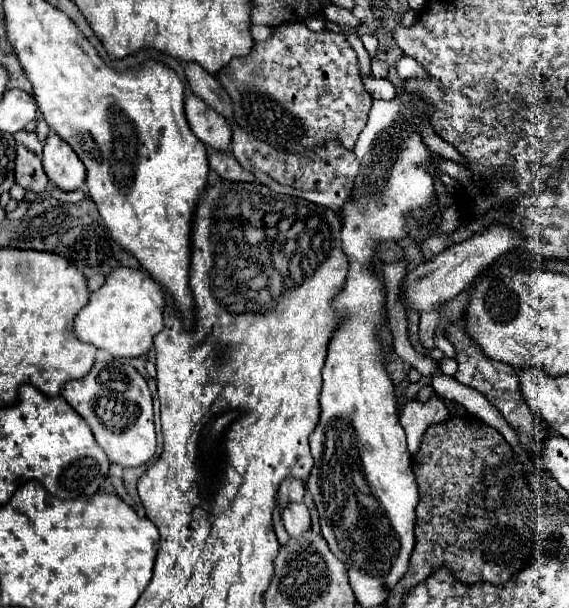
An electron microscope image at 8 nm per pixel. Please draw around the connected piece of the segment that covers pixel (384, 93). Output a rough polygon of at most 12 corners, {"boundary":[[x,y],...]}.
{"boundary":[[363,79],[373,99],[393,99],[395,87],[387,79]]}

